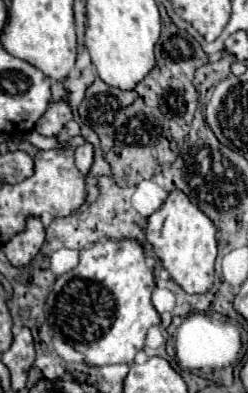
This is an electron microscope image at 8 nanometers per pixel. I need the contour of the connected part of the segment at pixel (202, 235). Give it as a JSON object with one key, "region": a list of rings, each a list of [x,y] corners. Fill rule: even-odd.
{"region":[[[172,190],[164,206],[148,218],[146,238],[152,242],[162,266],[170,272],[172,280],[188,294],[206,294],[214,284],[214,260],[218,254],[218,228],[214,222],[194,206],[182,190]]]}

